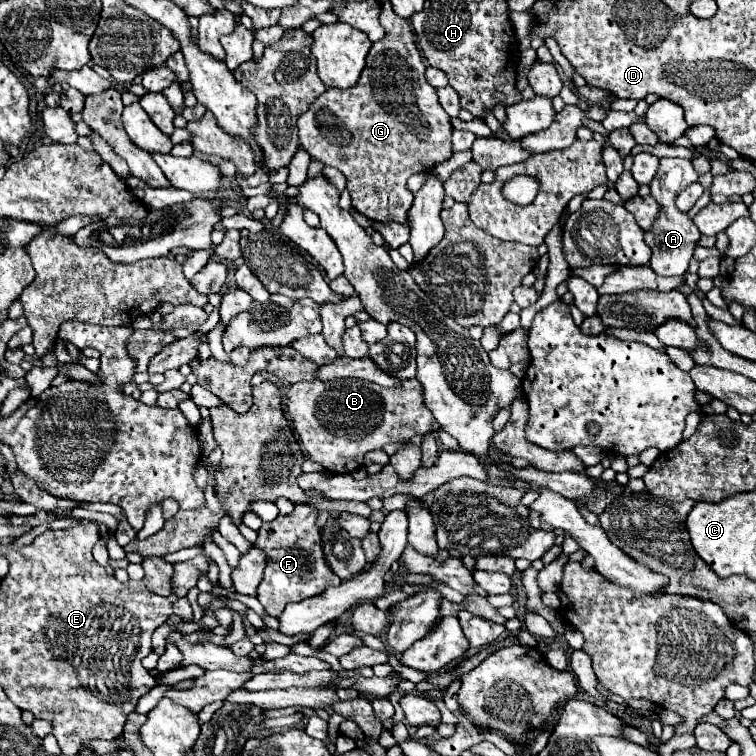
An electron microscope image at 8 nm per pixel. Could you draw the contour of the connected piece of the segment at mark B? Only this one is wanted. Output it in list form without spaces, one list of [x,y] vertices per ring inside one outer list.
[[[342,378],[330,382],[298,382],[288,390],[288,420],[294,426],[294,432],[300,436],[302,448],[308,452],[312,462],[322,464],[332,474],[350,474],[364,466],[364,454],[370,450],[384,448],[390,442],[410,440],[414,434],[430,434],[440,430],[438,422],[430,414],[430,410],[422,402],[422,386],[420,382],[406,380],[396,388],[380,388],[374,382]]]

